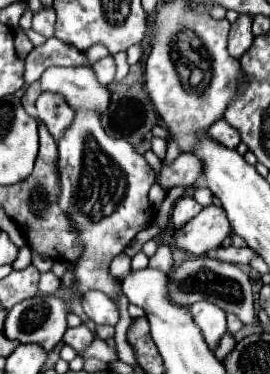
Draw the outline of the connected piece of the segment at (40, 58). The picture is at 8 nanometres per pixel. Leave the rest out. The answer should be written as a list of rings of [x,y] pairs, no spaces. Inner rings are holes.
[[[51,37],[45,41],[45,45],[41,47],[33,47],[33,51],[27,55],[25,59],[25,83],[33,83],[37,81],[43,71],[51,65],[57,67],[91,67],[91,63],[87,63],[87,57],[83,55],[83,51],[61,43],[59,39]]]

